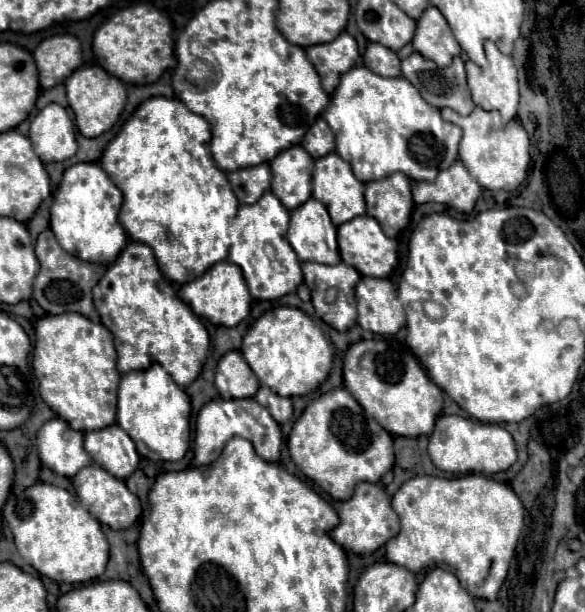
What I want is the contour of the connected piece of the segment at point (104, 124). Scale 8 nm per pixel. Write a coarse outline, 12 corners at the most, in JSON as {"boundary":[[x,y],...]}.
{"boundary":[[99,65],[65,81],[81,135],[111,129],[125,107],[125,85]]}

